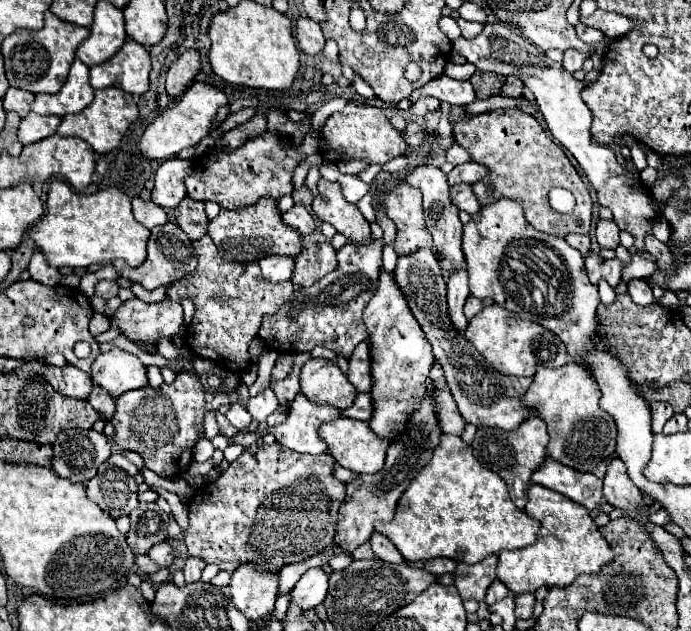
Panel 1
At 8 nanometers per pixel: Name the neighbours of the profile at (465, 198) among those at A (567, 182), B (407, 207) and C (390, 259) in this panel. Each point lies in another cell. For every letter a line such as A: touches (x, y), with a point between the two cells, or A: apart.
A: touches (475, 196)
B: apart
C: apart

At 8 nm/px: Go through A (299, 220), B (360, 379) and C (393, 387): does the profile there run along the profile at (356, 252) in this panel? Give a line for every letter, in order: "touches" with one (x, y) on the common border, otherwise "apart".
A: apart
B: touches (355, 347)
C: touches (367, 304)

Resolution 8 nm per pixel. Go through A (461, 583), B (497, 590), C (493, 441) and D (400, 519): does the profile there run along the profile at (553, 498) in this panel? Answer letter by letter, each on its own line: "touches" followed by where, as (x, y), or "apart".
A: touches (496, 566)
B: touches (505, 585)
C: touches (527, 496)
D: touches (535, 538)

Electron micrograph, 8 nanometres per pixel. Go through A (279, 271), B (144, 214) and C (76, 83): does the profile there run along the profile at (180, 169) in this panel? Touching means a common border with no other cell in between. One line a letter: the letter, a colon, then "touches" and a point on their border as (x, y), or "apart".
A: apart
B: touches (157, 204)
C: apart

